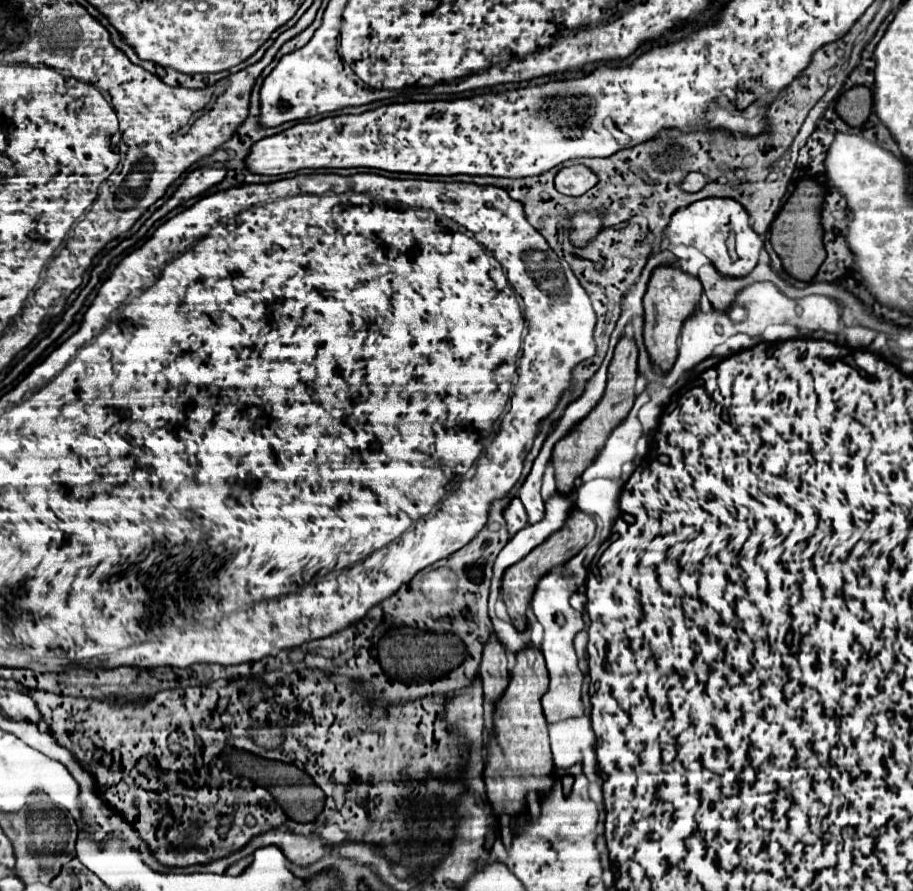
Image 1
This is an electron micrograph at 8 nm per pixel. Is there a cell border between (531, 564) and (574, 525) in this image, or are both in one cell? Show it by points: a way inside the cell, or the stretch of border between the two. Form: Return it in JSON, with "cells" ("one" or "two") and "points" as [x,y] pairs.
{"cells":"one","points":[[567,545]]}

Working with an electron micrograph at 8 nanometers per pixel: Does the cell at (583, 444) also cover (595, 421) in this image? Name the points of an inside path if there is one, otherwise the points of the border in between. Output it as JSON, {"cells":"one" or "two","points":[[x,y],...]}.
{"cells":"one","points":[[587,433]]}

